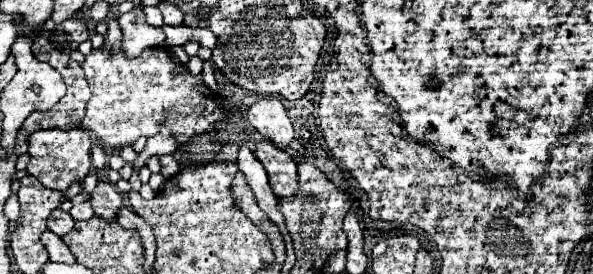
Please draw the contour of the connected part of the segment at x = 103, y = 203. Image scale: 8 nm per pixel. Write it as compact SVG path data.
M98 181L96 189L92 193L92 209L96 215L110 221L116 217L122 203L124 203L122 195L116 191L116 187L110 181Z

